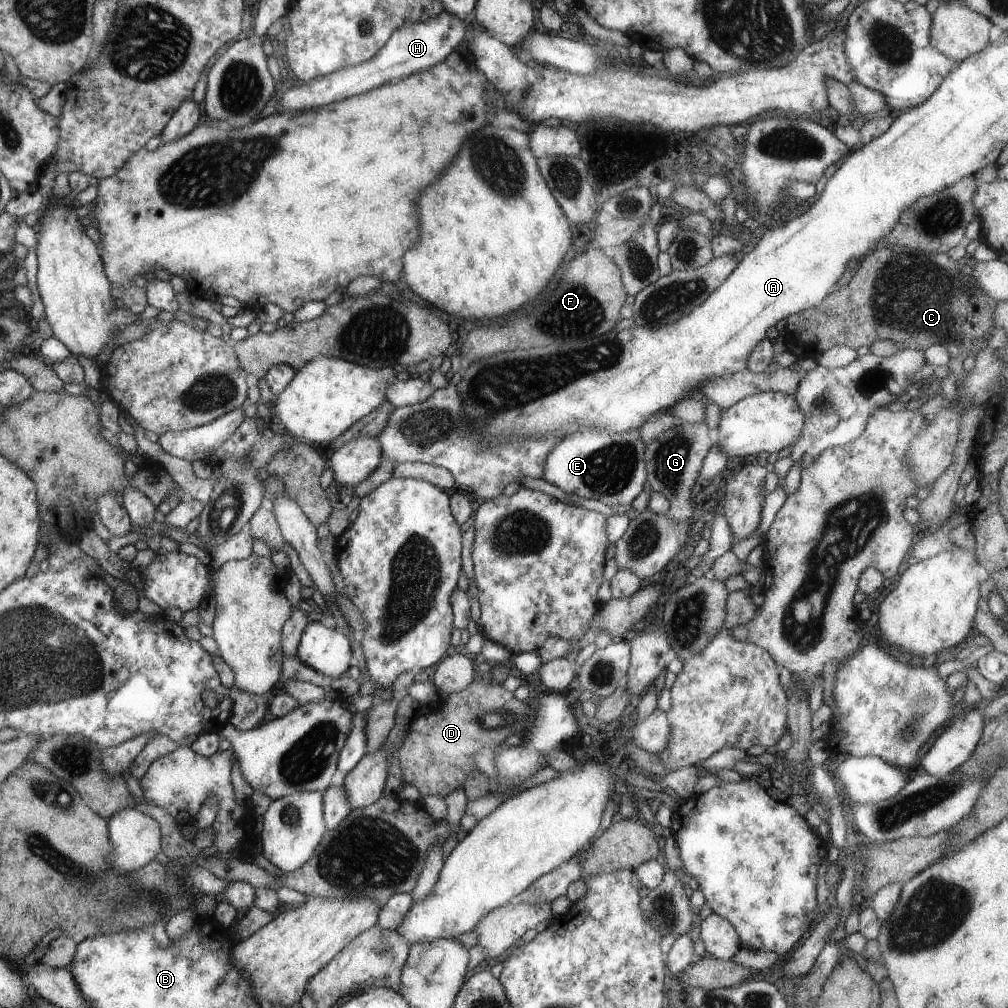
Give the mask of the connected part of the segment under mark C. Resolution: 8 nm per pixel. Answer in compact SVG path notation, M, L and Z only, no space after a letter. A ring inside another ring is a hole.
M890 245L874 248L874 250L868 252L861 261L860 268L857 272L853 273L848 285L835 288L834 292L826 296L825 299L822 299L822 302L819 302L818 305L786 318L787 337L783 339L785 342L785 350L792 352L798 359L804 359L811 356L817 357L834 345L846 345L847 347L858 349L860 346L869 346L873 342L878 342L878 340L892 340L900 349L914 349L919 351L925 351L933 344L940 344L940 346L944 346L949 352L949 363L947 365L950 369L949 372L955 376L958 394L958 389L963 386L968 374L968 371L964 369L964 360L966 360L968 356L974 356L973 351L979 348L979 343L985 340L985 337L989 334L989 329L993 327L994 318L992 317L992 313L995 310L994 305L996 301L980 288L980 285L974 280L972 275L963 274L961 270L962 266L946 253L924 252L923 250L911 250L908 247L900 245Z

